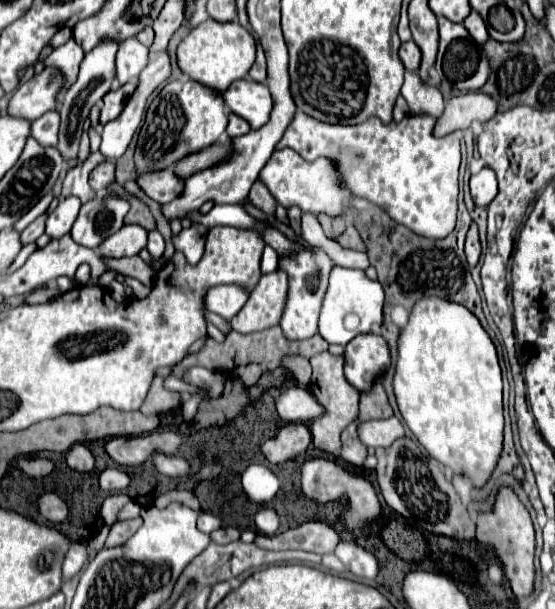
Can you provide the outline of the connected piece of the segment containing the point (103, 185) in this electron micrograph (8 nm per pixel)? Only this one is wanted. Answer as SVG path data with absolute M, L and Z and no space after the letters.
M102 162L100 166L96 166L90 174L90 186L94 192L106 190L110 184L116 182L116 166L112 162Z

